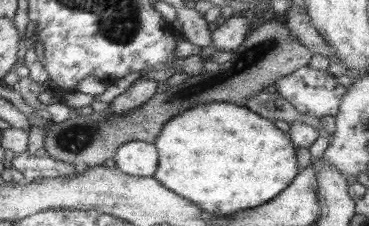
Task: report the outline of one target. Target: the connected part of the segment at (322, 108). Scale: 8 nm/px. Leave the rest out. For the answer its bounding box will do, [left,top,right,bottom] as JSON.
[274,65,349,118]

